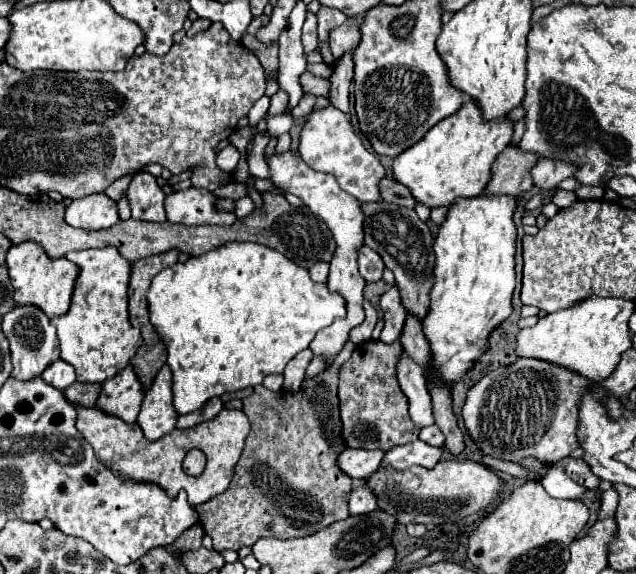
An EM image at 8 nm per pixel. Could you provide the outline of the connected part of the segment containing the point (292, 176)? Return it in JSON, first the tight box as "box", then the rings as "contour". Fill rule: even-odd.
{"box":[265,151,365,361],"contour":[[[287,151],[287,153],[273,153],[271,157],[265,157],[265,163],[269,167],[269,175],[275,187],[279,187],[283,193],[293,193],[299,199],[303,199],[303,203],[315,213],[319,215],[327,227],[333,233],[333,239],[337,243],[337,249],[333,253],[331,259],[331,271],[329,271],[329,279],[327,279],[327,287],[331,291],[337,291],[345,297],[347,301],[347,317],[345,319],[337,319],[331,327],[327,327],[325,331],[319,331],[319,335],[315,335],[315,339],[311,341],[311,349],[315,355],[325,355],[329,361],[335,359],[335,355],[341,351],[341,347],[347,343],[349,339],[349,331],[357,325],[363,323],[365,313],[363,313],[363,287],[365,287],[365,279],[359,275],[357,269],[357,253],[363,247],[363,221],[365,221],[365,213],[361,209],[361,201],[357,201],[353,195],[347,195],[345,191],[341,191],[341,187],[335,183],[333,175],[327,173],[319,173],[313,171],[299,155],[299,151]]]}

